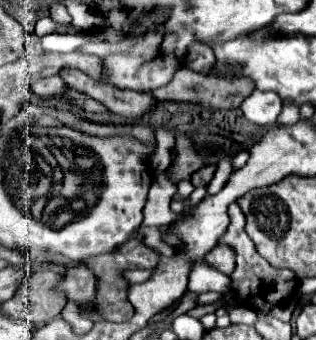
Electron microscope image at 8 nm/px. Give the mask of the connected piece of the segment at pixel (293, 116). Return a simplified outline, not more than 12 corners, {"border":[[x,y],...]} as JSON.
{"border":[[293,104],[283,106],[277,124],[299,122],[299,108]]}

